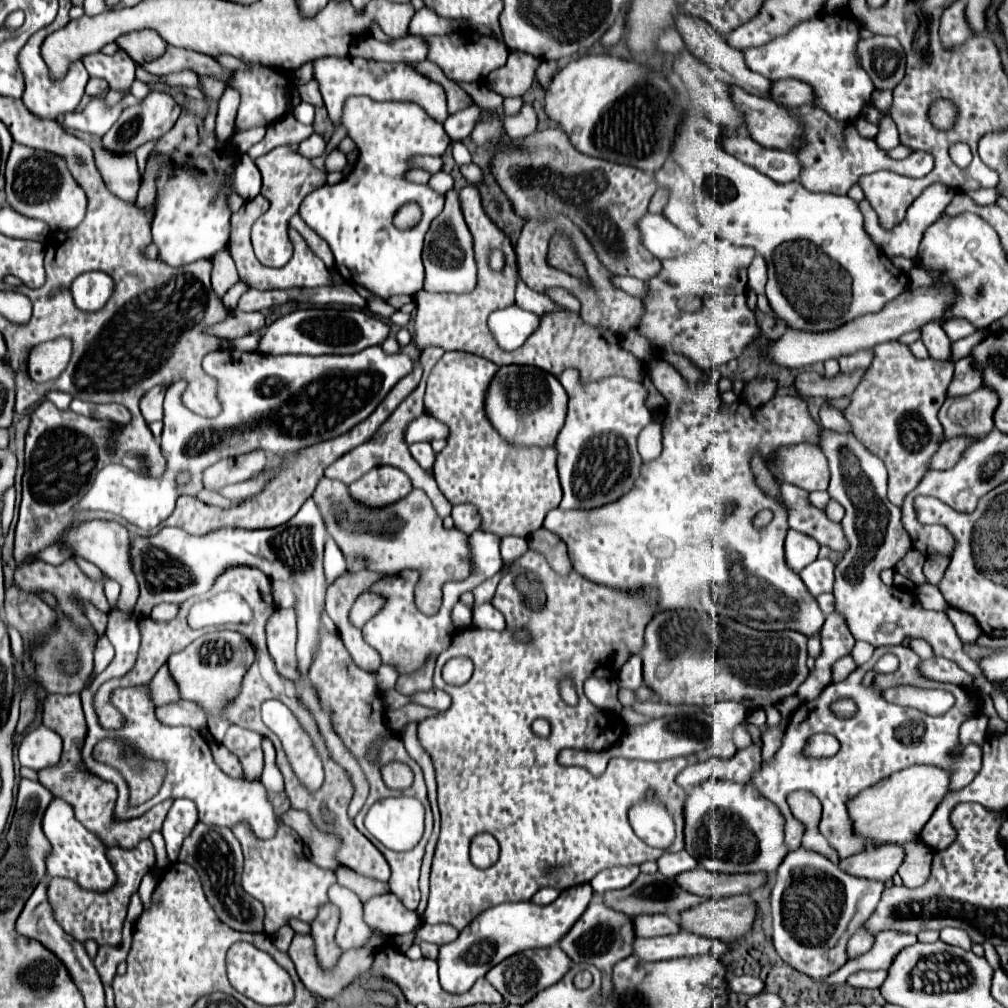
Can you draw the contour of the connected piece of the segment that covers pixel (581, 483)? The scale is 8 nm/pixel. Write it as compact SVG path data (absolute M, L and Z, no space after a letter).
M576 369L562 371L558 381L570 397L566 425L556 439L556 465L564 491L560 507L602 507L628 493L640 473L642 459L636 449L636 439L652 417L646 407L646 389L642 383L626 377L606 377L602 381L582 383Z

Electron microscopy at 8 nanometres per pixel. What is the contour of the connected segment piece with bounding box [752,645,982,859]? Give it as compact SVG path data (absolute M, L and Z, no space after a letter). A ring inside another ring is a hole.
M892 645L892 647L878 647L874 651L872 659L866 665L860 665L858 669L854 669L848 675L848 679L828 685L818 699L802 703L792 713L788 727L782 735L782 745L774 753L772 761L762 761L760 769L752 773L752 785L766 799L770 799L786 819L784 841L786 841L788 849L798 849L802 833L804 833L804 825L792 817L788 803L786 803L788 793L792 793L796 789L812 791L820 799L820 803L822 803L820 833L838 851L840 859L844 859L844 857L850 857L850 855L862 851L862 847L866 847L862 839L854 837L854 833L850 829L848 813L846 813L846 801L850 797L854 797L854 793L874 785L876 781L880 781L880 779L884 779L896 771L912 767L912 765L934 765L934 767L940 767L944 771L952 771L950 773L950 787L948 787L950 791L964 789L978 775L980 765L982 765L982 747L980 745L976 745L976 743L966 745L960 759L952 759L950 749L954 749L958 745L960 725L964 721L976 717L980 713L980 705L954 705L948 713L934 717L934 715L926 715L922 711L916 711L912 707L888 703L880 695L868 695L860 681L862 681L866 669L870 669L886 653L896 655L900 665L894 673L878 675L878 679L876 679L878 689L880 687L896 687L896 685L912 685L912 687L926 687L926 689L948 689L958 699L960 699L960 695L966 697L966 691L962 687L938 685L938 683L926 681L924 677L918 677L920 657L916 653L912 653L906 645ZM842 697L852 697L858 703L858 713L852 719L838 719L830 711L830 703L836 699L842 699ZM812 733L834 735L840 741L840 751L834 757L820 757L820 759L804 755L804 747L806 747L808 739L812 737Z

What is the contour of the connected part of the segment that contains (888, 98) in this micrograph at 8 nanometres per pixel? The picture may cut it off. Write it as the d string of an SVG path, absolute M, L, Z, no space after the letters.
M876 89L872 93L872 103L878 107L878 109L888 109L890 103L892 103L892 91L890 89Z

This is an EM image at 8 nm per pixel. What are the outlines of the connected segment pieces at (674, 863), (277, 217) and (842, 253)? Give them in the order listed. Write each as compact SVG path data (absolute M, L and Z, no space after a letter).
M678 851L678 853L664 853L662 857L658 857L658 871L664 877L676 877L678 873L690 871L694 869L698 863L694 861L694 857L690 857L686 851Z
M276 147L270 153L258 157L256 167L262 173L262 191L270 201L270 209L254 223L252 227L252 245L258 261L266 267L284 267L292 257L292 243L288 239L288 221L298 211L302 199L312 193L316 187L326 185L326 177L322 177L322 171L312 165L310 159L300 157L290 147Z
M686 111L686 115L682 115L682 123L676 129L670 159L682 167L694 185L692 195L696 201L698 221L704 223L712 235L734 245L754 247L756 253L764 255L768 263L766 297L778 319L794 329L836 329L838 325L844 325L858 315L876 313L890 299L902 293L902 285L906 285L904 277L908 275L894 267L892 261L870 241L862 225L862 213L854 199L846 195L812 193L804 189L800 181L776 183L770 177L758 173L754 167L738 161L736 157L730 157L722 149L718 137L720 129L712 121L706 121L706 117L698 115L696 111Z

